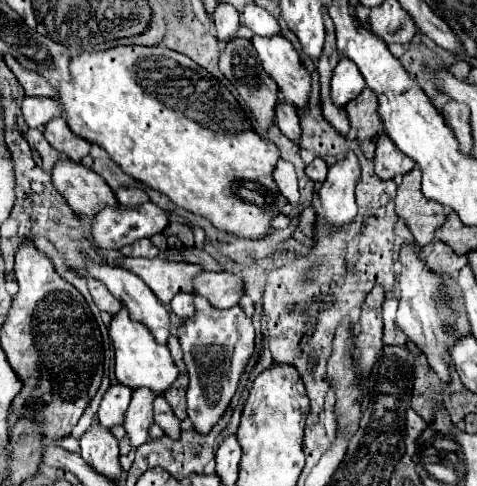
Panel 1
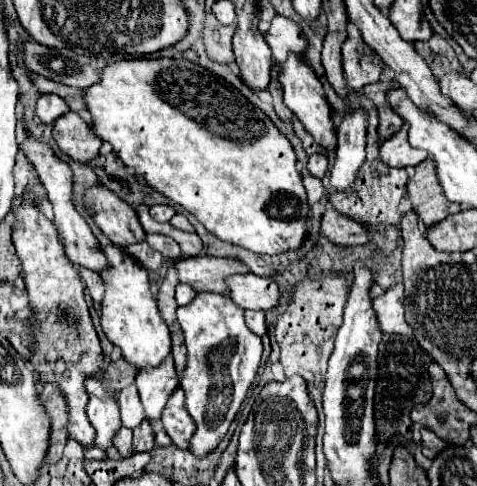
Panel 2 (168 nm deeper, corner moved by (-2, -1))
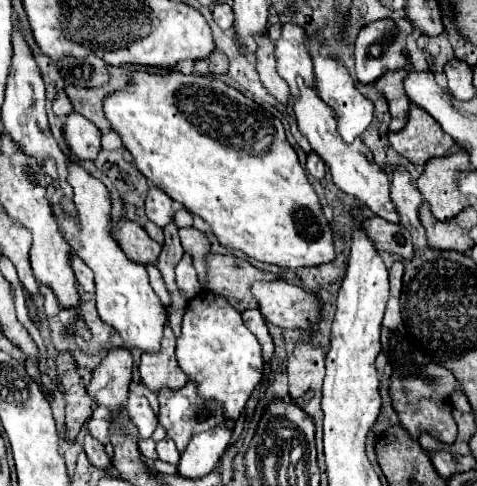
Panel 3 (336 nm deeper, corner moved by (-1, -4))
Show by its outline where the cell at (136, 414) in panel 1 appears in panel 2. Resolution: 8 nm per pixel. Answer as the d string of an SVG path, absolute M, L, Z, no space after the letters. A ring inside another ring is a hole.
M168 357L168 361L156 369L140 369L136 375L136 387L146 411L146 419L160 419L168 397L178 387L172 357Z

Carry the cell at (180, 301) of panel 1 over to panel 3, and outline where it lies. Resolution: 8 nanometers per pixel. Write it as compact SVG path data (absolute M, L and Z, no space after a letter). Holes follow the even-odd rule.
M187 252L179 260L179 264L175 268L175 276L177 276L179 290L183 290L187 298L193 298L193 296L197 296L201 292L199 282L197 282L197 272L193 268L193 260L191 260L191 256Z

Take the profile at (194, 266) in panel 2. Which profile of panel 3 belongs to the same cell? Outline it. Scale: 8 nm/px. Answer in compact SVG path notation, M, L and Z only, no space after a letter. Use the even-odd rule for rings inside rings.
M209 254L207 266L207 290L225 296L229 304L239 312L247 308L259 308L259 302L251 294L251 286L255 282L279 280L275 274L257 270L247 260L231 254Z

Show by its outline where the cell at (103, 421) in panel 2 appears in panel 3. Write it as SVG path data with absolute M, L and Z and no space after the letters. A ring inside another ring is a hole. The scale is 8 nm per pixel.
M109 348L107 356L91 372L87 392L109 412L125 406L133 376L133 356L127 348Z

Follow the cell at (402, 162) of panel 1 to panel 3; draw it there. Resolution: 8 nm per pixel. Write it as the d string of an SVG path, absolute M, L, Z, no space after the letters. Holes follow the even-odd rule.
M411 104L407 126L399 132L389 132L389 142L399 154L407 156L407 160L417 166L447 154L455 146L455 140L443 132L439 122L417 104Z

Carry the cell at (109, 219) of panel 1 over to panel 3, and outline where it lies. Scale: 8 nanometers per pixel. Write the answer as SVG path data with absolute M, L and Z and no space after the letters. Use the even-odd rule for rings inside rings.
M157 186L149 188L145 208L147 208L147 218L151 222L155 222L157 226L163 226L163 224L171 222L173 214L175 214L173 200L161 188L157 188Z

